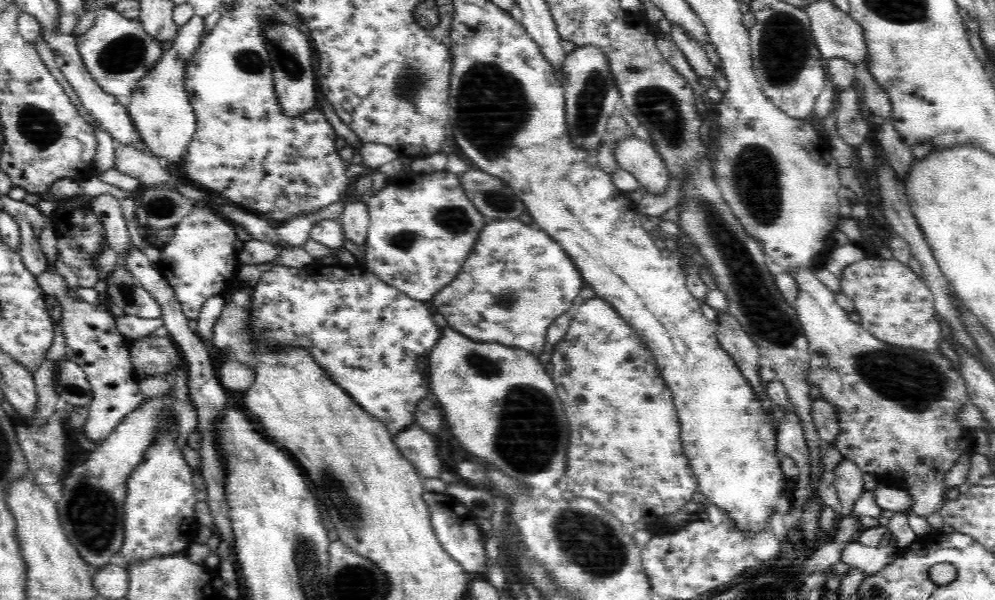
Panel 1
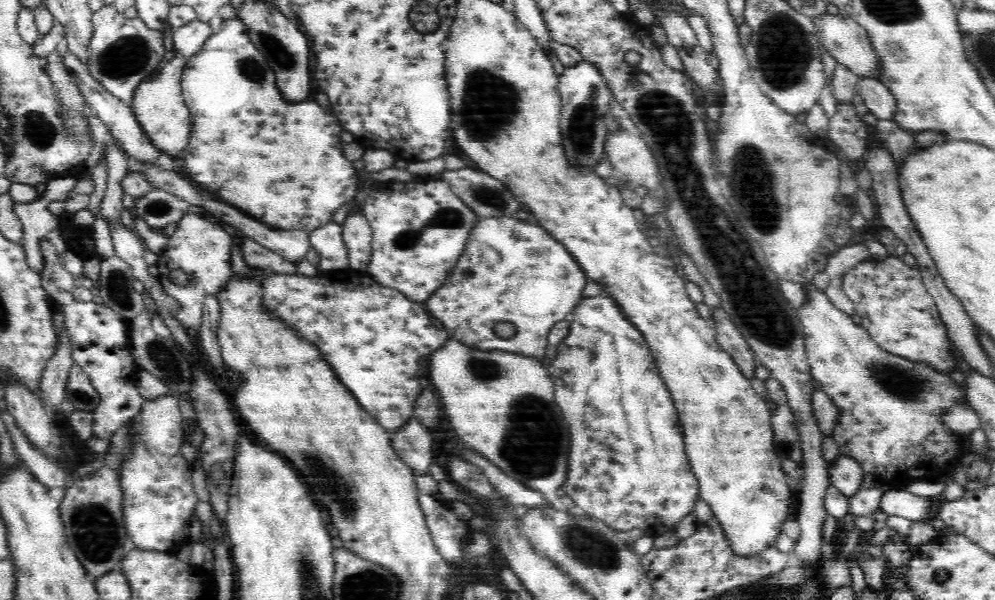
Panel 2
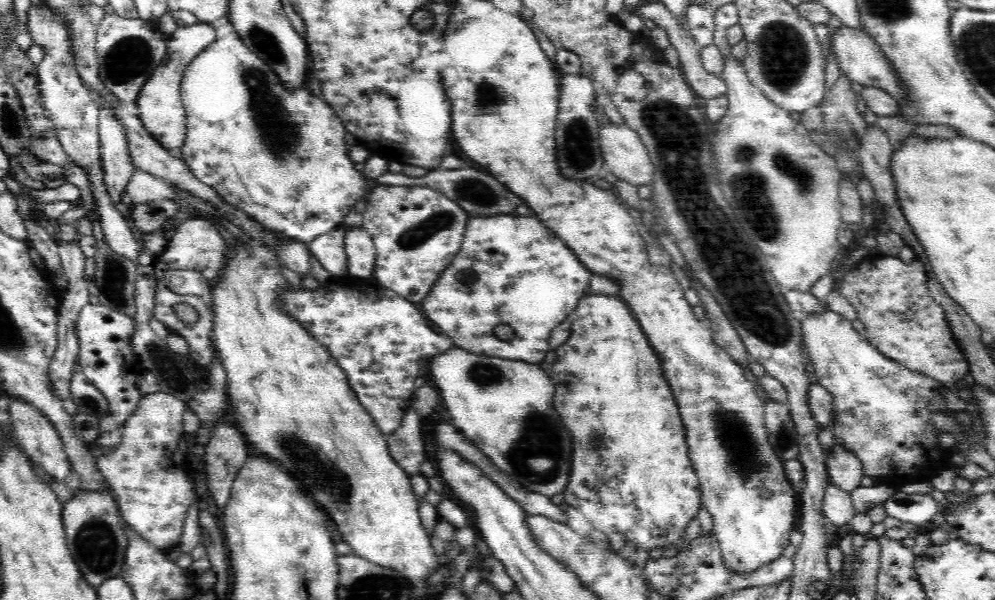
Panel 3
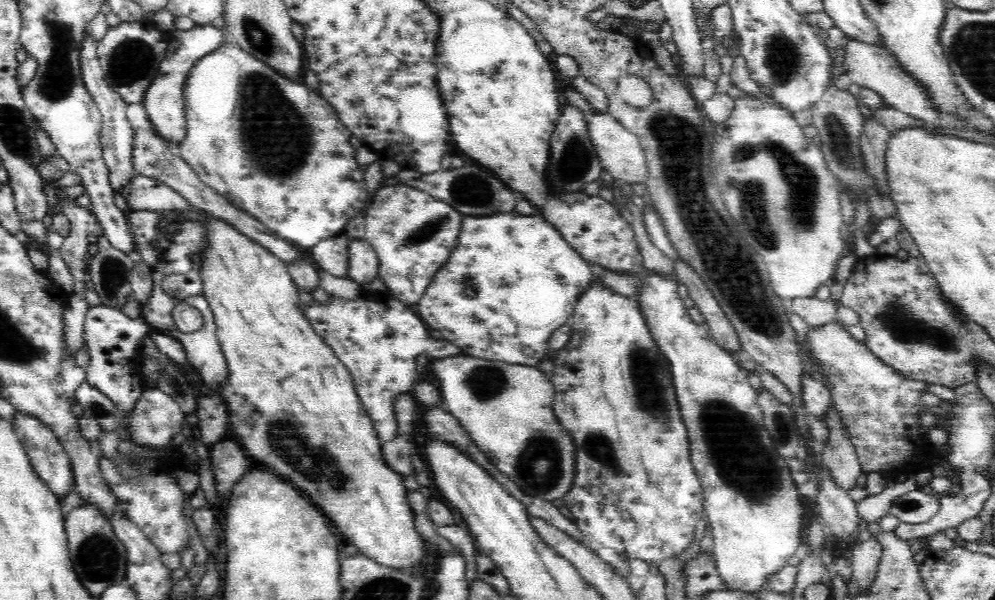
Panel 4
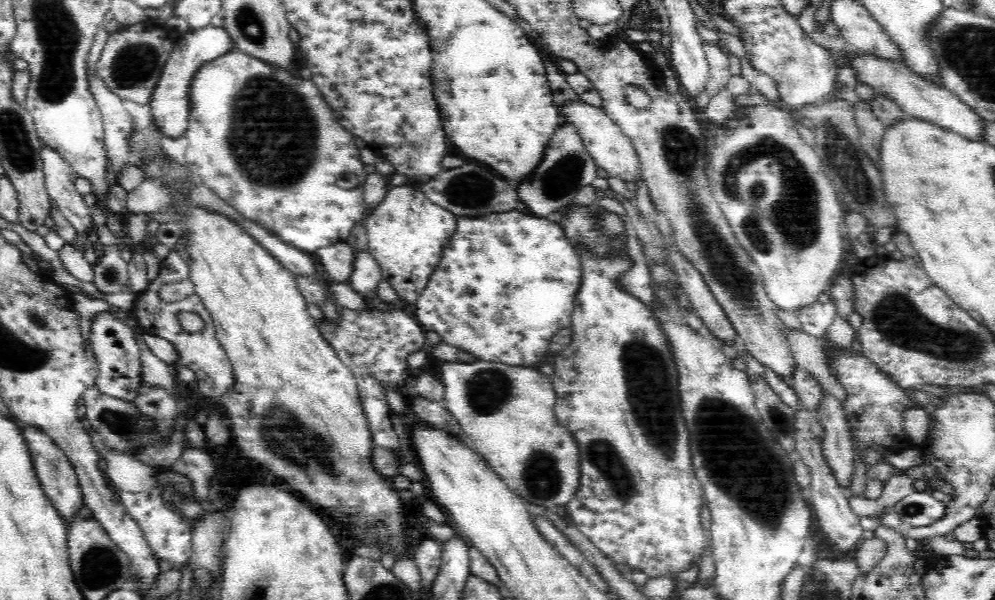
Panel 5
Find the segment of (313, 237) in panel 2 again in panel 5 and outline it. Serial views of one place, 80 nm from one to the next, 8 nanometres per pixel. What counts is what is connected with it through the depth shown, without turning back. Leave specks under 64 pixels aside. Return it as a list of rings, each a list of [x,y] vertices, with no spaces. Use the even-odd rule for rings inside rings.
[[[336,241],[334,244],[320,246],[315,251],[318,254],[321,267],[324,266],[326,274],[334,282],[348,283],[350,274],[354,270],[355,249],[346,241]]]

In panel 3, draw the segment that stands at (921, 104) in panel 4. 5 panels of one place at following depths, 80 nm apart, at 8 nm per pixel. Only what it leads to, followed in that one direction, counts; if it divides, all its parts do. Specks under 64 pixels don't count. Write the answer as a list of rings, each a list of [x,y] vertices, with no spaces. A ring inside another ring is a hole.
[[[842,24],[842,27],[833,34],[833,43],[831,43],[830,48],[833,49],[837,57],[841,74],[848,77],[854,83],[854,86],[862,84],[864,87],[883,90],[898,102],[901,109],[903,94],[901,94],[901,86],[899,86],[900,81],[894,75],[894,69],[886,60],[886,56],[879,50],[878,43],[874,42],[874,39],[866,31]]]

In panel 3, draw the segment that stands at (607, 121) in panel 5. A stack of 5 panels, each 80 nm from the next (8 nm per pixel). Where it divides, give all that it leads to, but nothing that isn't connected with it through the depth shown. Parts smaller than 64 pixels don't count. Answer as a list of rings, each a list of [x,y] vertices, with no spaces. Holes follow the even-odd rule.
[[[606,123],[600,130],[601,153],[605,173],[612,173],[618,180],[625,180],[634,185],[652,184],[654,176],[653,161],[650,160],[646,145],[641,136],[625,124]]]

